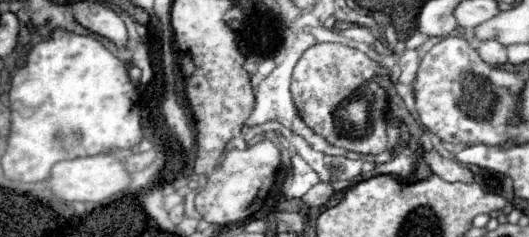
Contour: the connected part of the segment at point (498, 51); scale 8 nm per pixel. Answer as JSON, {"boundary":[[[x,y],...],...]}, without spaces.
{"boundary":[[[488,40],[488,42],[480,42],[478,44],[478,54],[484,62],[492,64],[492,66],[502,66],[508,62],[508,56],[506,56],[506,48],[496,42],[496,40]]]}

